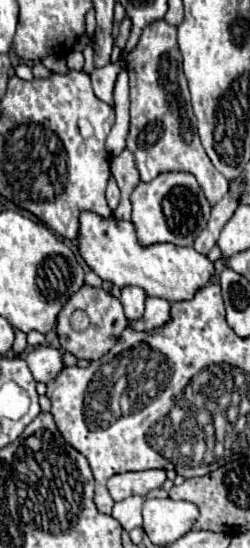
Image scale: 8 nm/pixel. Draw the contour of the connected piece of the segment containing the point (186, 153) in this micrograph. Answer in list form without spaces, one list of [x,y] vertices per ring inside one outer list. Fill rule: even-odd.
[[[165,20],[145,26],[137,46],[127,56],[127,72],[131,88],[131,128],[127,148],[135,156],[141,182],[151,182],[161,172],[189,172],[197,178],[207,202],[215,206],[227,194],[229,182],[215,170],[199,142],[197,120],[191,110],[187,80],[181,70],[177,28]]]

